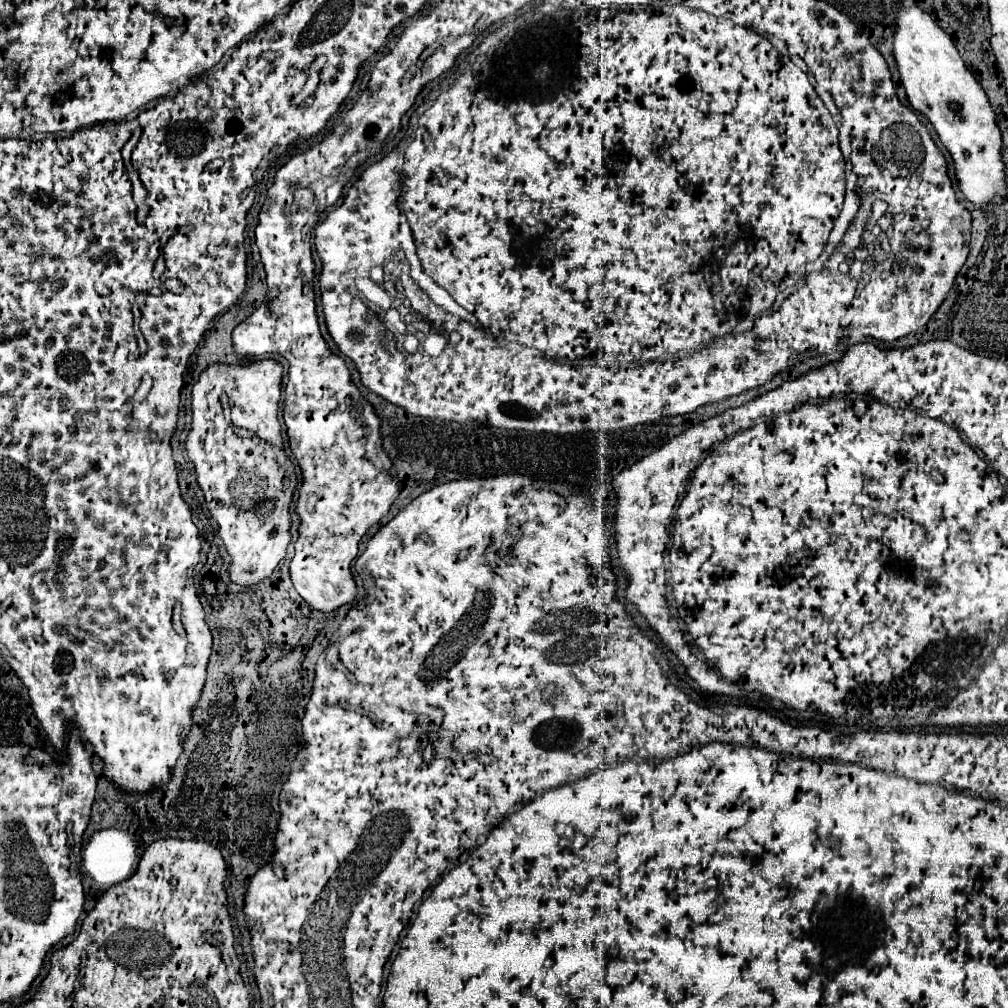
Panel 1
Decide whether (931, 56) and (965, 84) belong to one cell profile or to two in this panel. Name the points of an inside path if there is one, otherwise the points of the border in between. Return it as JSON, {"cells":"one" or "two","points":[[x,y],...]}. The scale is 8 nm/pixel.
{"cells":"one","points":[[944,73]]}

